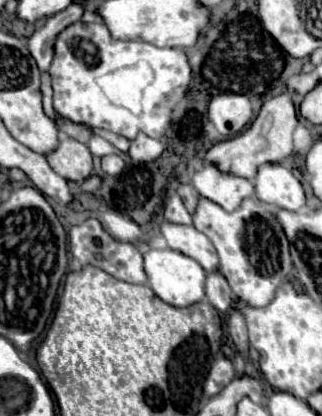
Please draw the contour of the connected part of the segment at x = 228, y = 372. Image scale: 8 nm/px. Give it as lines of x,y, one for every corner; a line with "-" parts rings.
219,354
219,358
215,358
211,370
209,370
209,376
207,376
207,382
203,384
203,392
205,396
215,396
223,390
223,386
227,386
231,380
235,378
235,366
233,362

